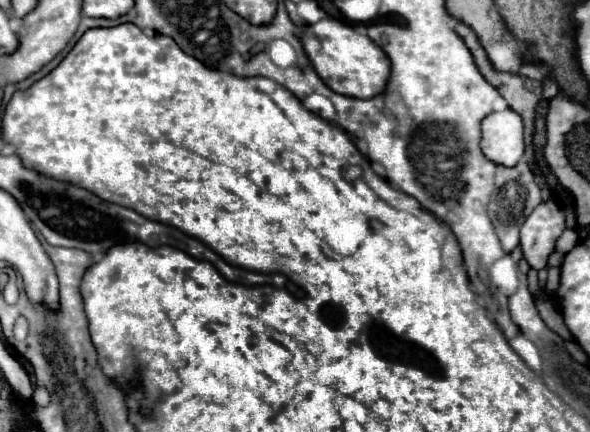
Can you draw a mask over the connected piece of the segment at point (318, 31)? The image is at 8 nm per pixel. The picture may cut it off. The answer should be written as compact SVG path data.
M323 18L315 24L303 24L299 26L299 30L309 62L333 92L351 98L373 98L375 94L383 92L391 62L387 54L369 40L369 36L359 34L353 26L335 18Z

